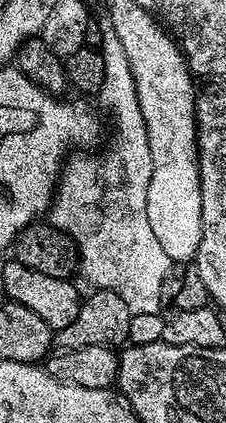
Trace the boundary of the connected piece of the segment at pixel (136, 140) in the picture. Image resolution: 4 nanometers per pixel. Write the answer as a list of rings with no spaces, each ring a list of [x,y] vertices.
[[[110,29],[104,30],[103,42],[104,48],[111,47],[111,52],[106,52],[105,58],[105,85],[100,89],[97,96],[98,102],[101,101],[107,106],[109,114],[115,118],[115,140],[111,143],[111,148],[104,155],[91,155],[95,153],[79,153],[74,157],[68,158],[61,168],[59,182],[57,184],[57,194],[49,208],[49,222],[51,226],[56,227],[58,231],[64,233],[74,241],[76,249],[79,250],[78,270],[83,271],[83,275],[92,284],[92,288],[101,291],[112,291],[117,293],[117,297],[121,297],[121,301],[125,301],[125,305],[129,305],[132,313],[160,313],[159,298],[161,297],[161,285],[165,281],[165,277],[169,273],[172,261],[165,253],[165,249],[161,249],[161,244],[157,241],[157,237],[153,234],[153,229],[149,225],[149,217],[145,213],[145,201],[149,193],[149,177],[153,173],[153,157],[149,157],[149,135],[145,133],[145,119],[141,117],[141,107],[137,105],[137,87],[133,81],[133,73],[129,69],[129,61],[125,57],[125,49],[121,49],[121,41],[117,41],[117,33],[113,33]]]

